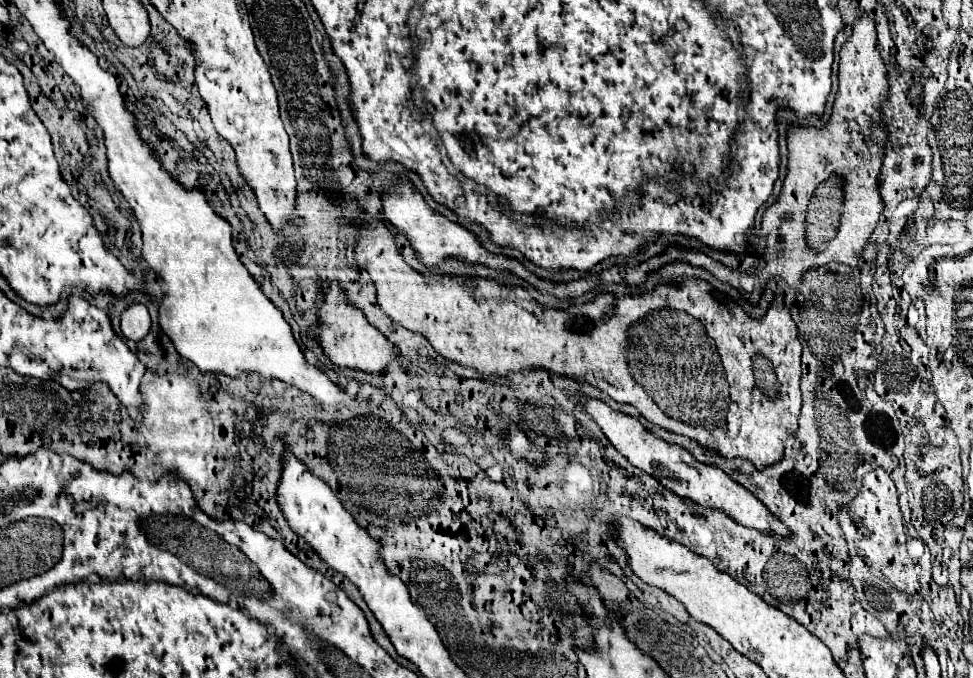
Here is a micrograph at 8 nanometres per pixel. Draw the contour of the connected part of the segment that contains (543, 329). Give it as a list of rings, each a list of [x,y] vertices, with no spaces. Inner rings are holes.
[[[360,212],[360,218],[364,226],[358,230],[356,262],[372,276],[382,310],[410,332],[422,334],[442,358],[474,368],[486,378],[544,368],[576,382],[592,384],[612,400],[632,404],[648,422],[682,434],[724,458],[744,458],[758,470],[774,466],[784,458],[784,442],[790,434],[796,434],[802,406],[802,344],[782,298],[772,302],[764,318],[752,320],[722,294],[714,296],[708,282],[684,280],[680,286],[662,284],[652,292],[636,296],[616,298],[612,294],[598,294],[586,306],[552,310],[538,304],[524,288],[502,286],[494,280],[476,278],[466,284],[462,278],[442,274],[422,276],[402,260],[394,234],[382,222],[366,212]]]

